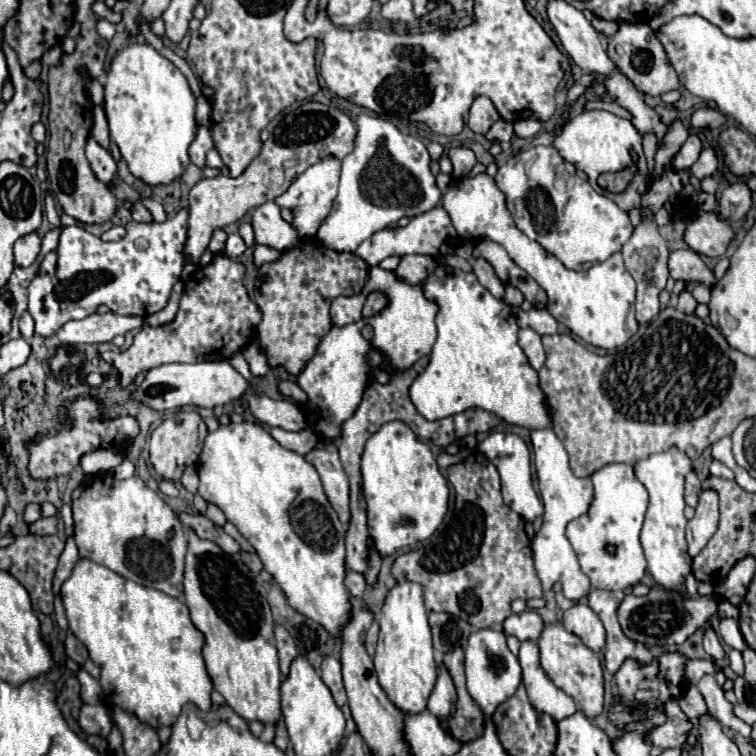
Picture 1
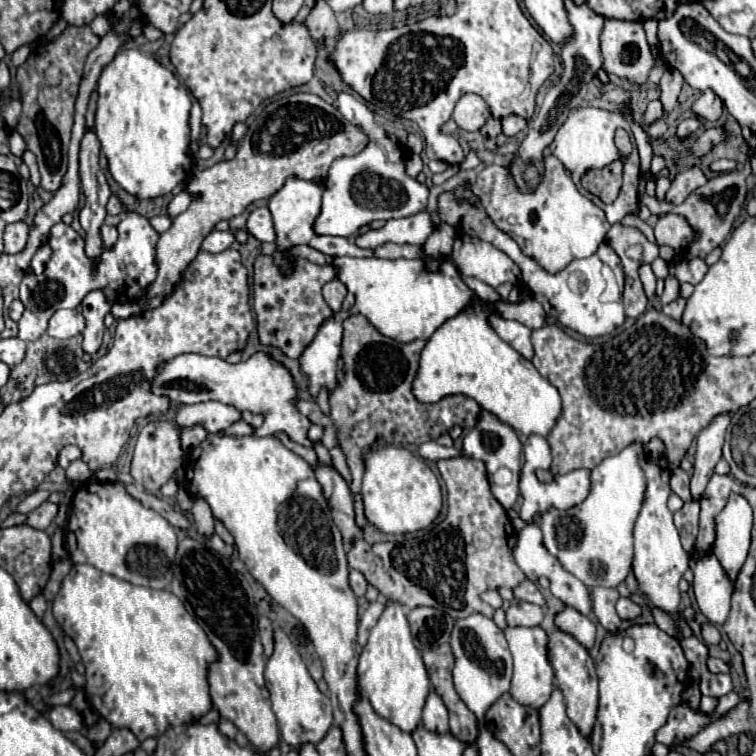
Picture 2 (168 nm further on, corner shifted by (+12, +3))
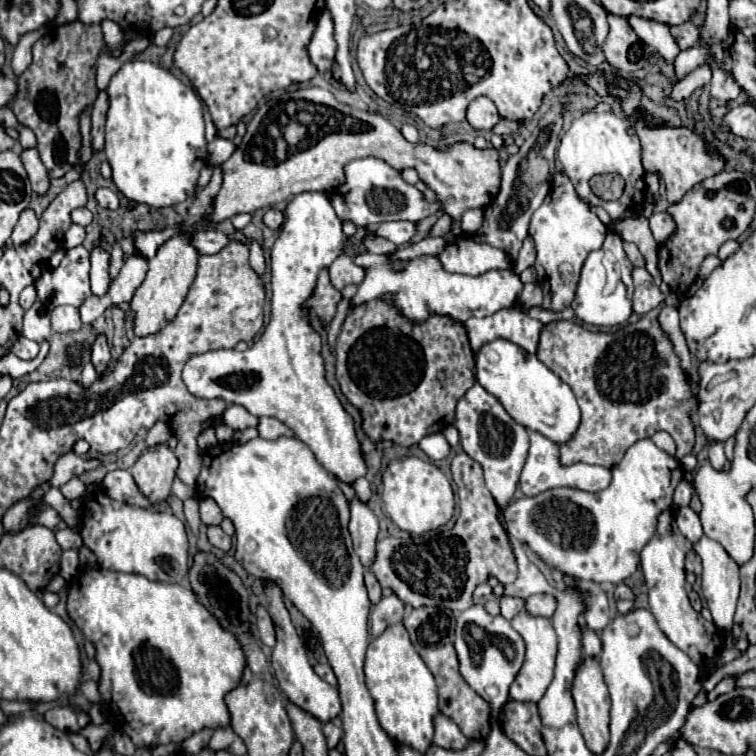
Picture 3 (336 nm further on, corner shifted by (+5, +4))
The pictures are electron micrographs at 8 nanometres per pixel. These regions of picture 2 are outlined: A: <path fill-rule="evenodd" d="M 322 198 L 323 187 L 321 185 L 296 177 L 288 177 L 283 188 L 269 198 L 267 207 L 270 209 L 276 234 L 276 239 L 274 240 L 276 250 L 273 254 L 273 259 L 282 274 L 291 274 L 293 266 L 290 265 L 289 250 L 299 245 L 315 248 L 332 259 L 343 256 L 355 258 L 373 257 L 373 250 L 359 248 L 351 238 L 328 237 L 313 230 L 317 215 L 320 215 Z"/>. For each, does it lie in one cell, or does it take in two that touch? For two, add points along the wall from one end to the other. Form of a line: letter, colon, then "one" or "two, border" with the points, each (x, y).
A: one

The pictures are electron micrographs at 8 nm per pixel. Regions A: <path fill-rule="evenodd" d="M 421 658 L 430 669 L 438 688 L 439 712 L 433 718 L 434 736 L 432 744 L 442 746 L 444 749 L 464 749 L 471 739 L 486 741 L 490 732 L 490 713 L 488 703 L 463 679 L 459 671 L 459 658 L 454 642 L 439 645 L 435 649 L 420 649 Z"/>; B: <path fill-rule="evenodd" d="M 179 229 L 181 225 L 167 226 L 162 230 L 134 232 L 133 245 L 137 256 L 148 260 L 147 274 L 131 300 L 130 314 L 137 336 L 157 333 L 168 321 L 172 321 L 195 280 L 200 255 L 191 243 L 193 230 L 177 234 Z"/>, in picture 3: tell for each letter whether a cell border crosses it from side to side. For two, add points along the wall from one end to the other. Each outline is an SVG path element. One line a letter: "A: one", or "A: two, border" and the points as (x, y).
A: two, border (439, 711), (446, 714), (469, 740)
B: two, border (176, 234), (167, 238), (148, 260)

